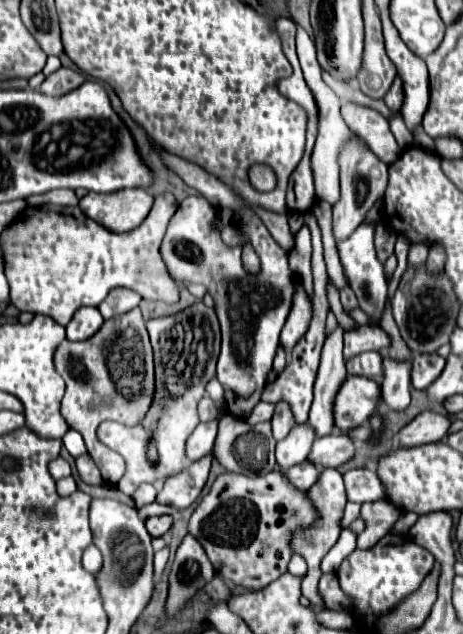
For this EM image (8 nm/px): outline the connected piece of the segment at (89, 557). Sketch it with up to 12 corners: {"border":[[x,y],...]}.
{"border":[[91,544],[83,554],[83,566],[95,574],[101,568],[101,552]]}

